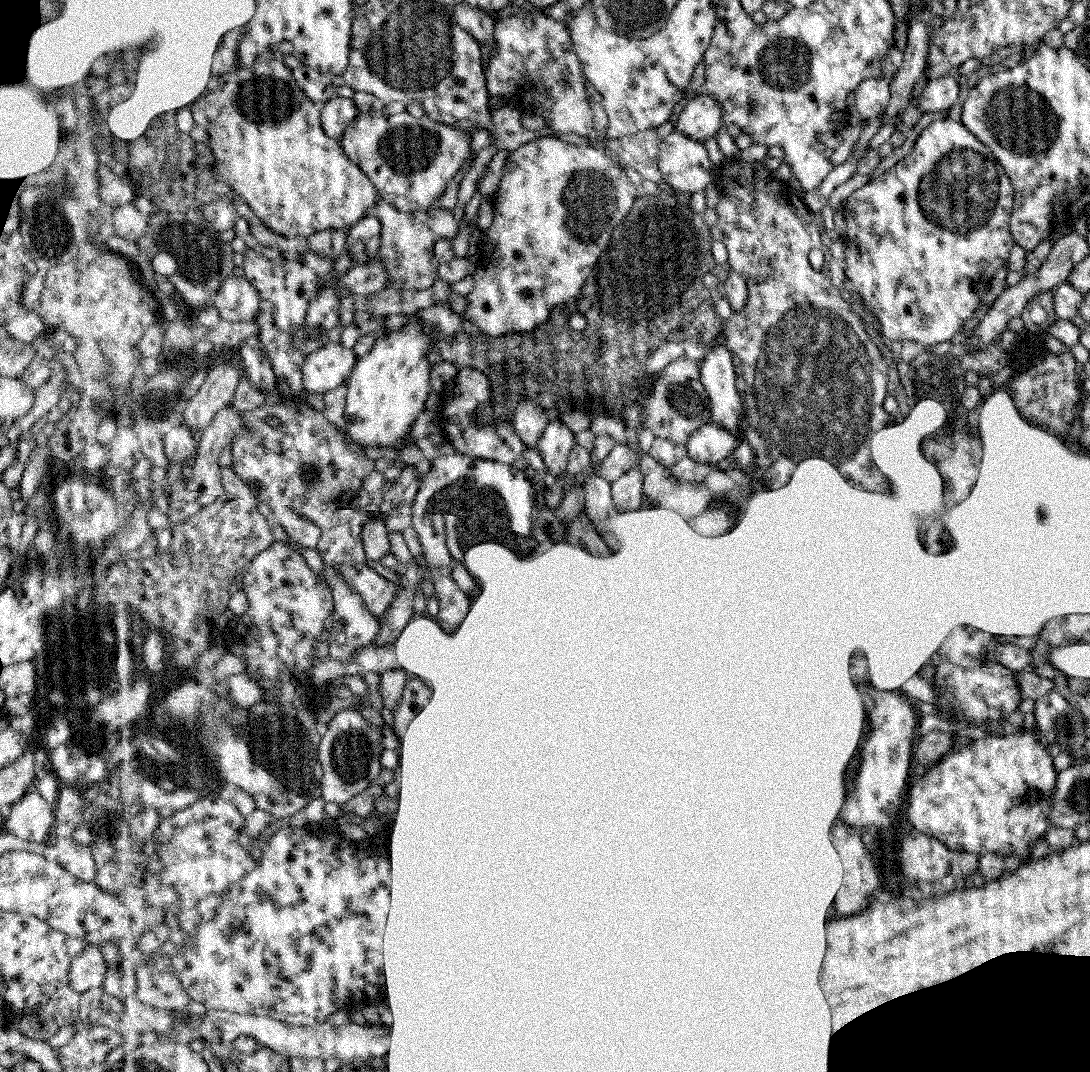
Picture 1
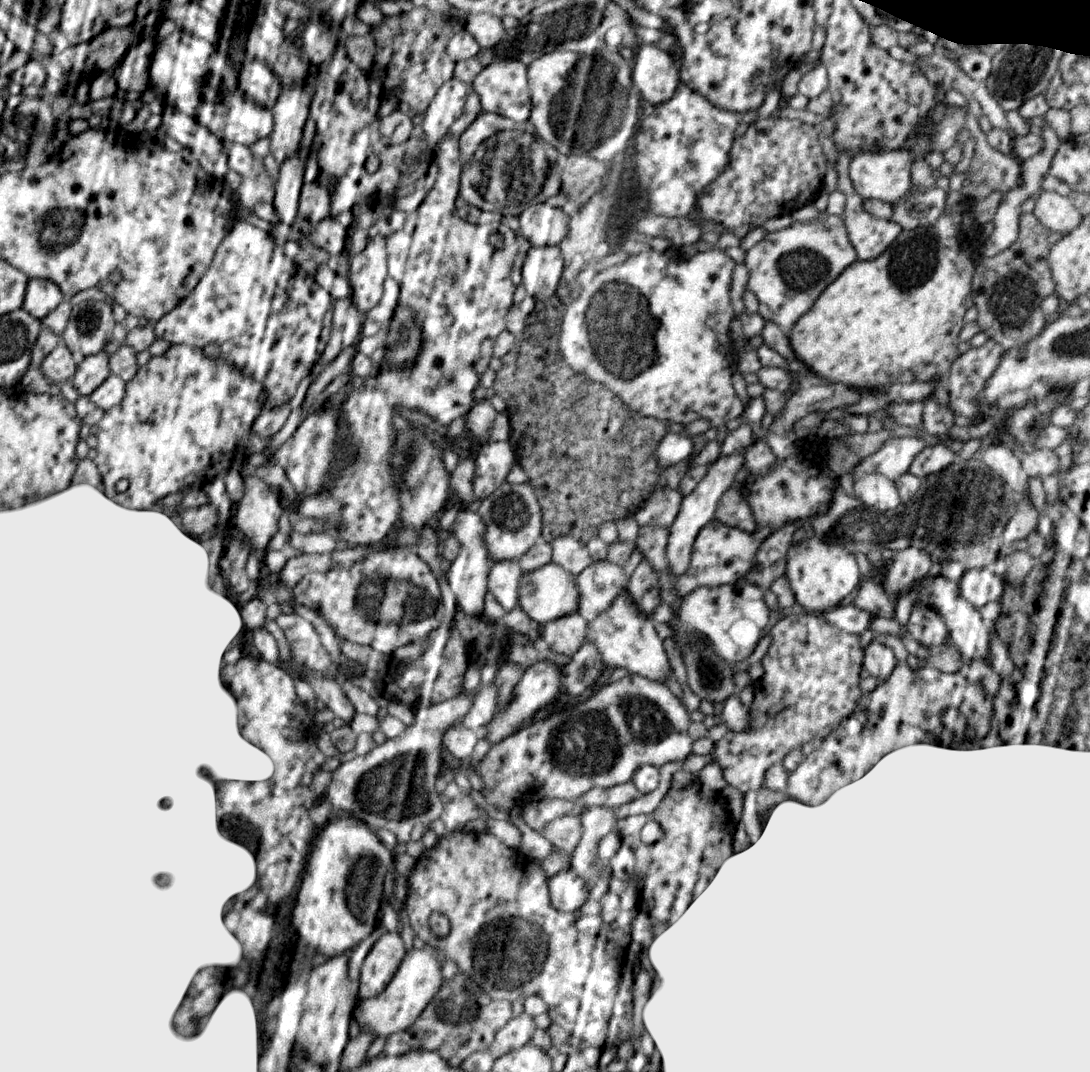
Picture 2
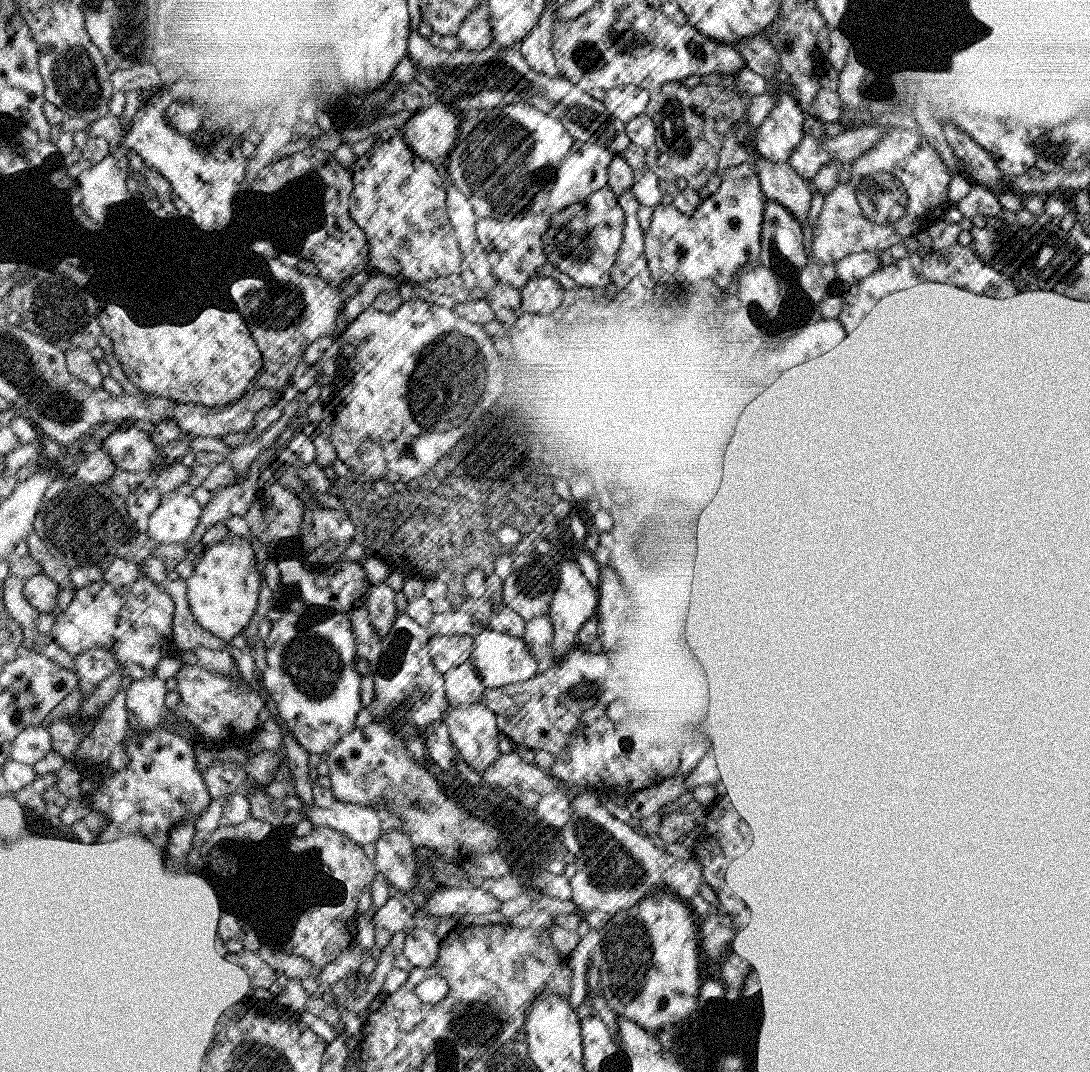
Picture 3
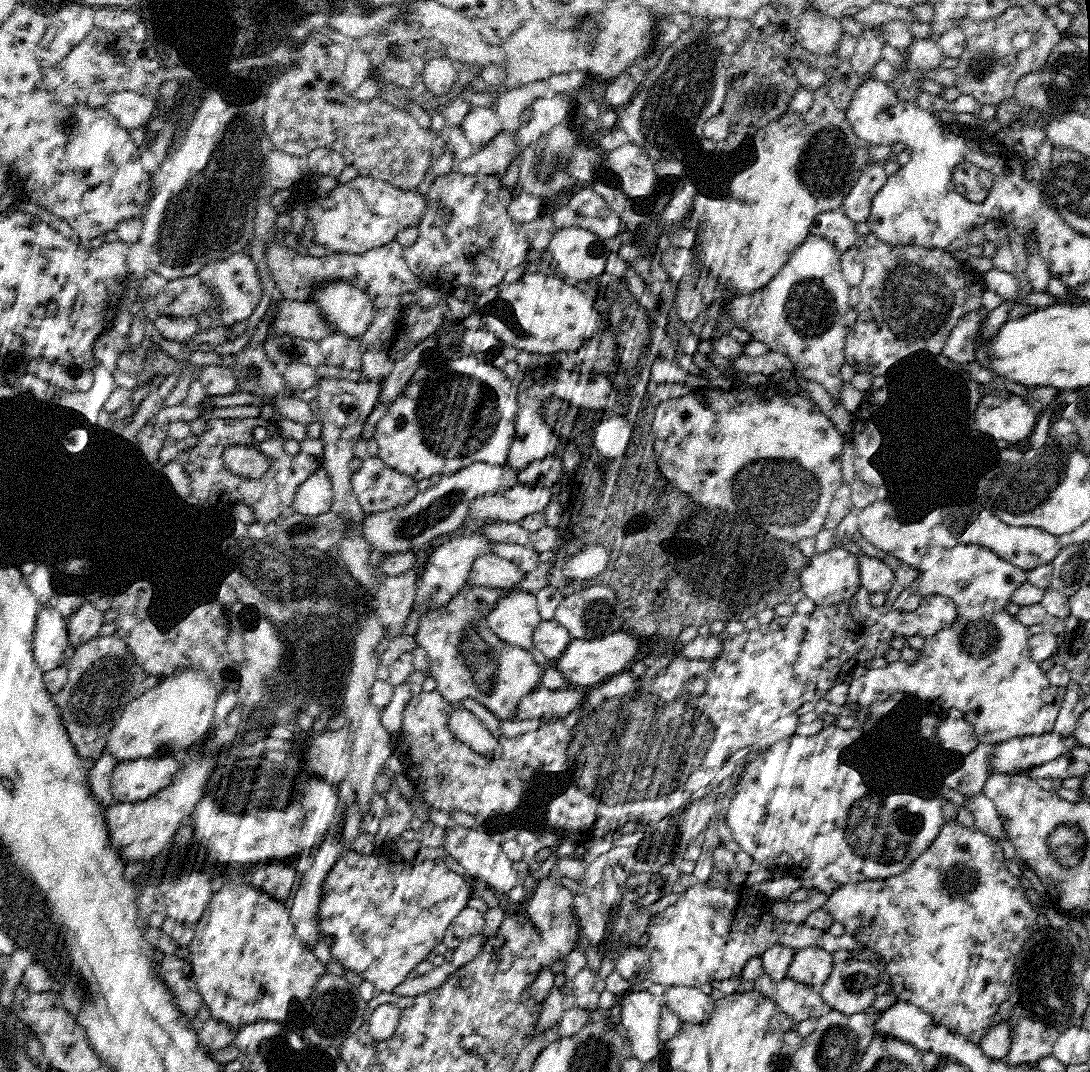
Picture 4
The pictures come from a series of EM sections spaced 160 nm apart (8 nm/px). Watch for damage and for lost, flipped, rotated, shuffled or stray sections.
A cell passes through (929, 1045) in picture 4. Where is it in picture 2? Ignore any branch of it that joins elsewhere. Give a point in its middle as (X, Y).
(41, 297)

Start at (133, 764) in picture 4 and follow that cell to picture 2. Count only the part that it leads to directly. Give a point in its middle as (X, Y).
(379, 967)

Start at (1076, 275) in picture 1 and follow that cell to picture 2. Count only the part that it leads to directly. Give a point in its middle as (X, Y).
(94, 369)

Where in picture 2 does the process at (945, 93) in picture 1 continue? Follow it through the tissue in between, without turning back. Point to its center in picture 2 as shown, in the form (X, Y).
(210, 152)

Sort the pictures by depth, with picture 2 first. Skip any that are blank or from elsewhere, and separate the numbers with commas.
2, 3, 4, 1

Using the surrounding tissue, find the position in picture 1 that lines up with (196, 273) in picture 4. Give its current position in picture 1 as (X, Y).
(324, 762)

